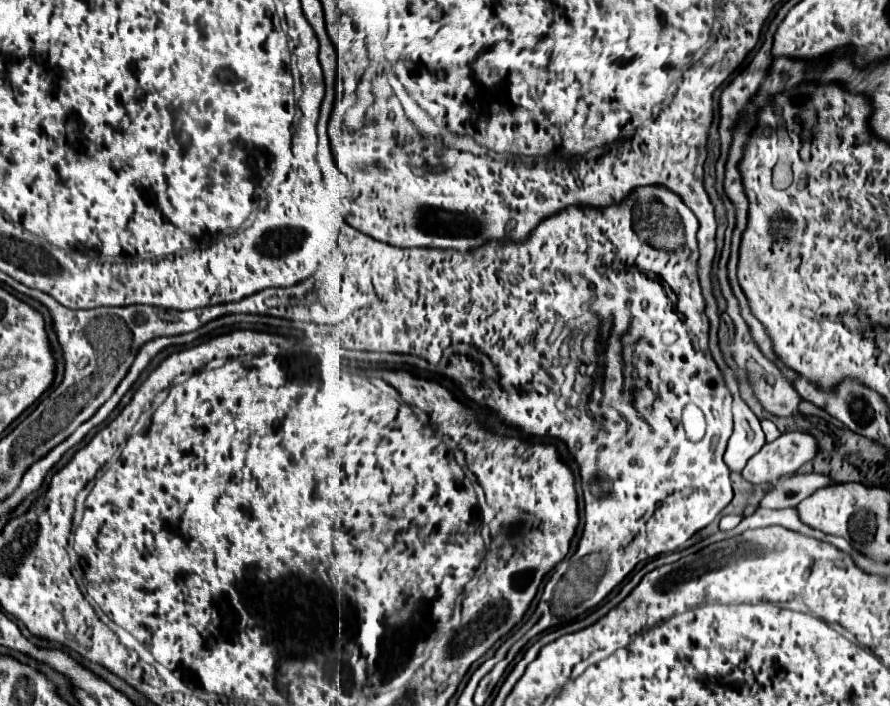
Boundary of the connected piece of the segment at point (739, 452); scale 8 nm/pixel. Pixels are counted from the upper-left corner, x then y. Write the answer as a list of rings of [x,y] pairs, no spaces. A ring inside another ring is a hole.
[[[712,346],[712,356],[734,398],[734,432],[728,440],[724,462],[730,470],[742,470],[746,466],[746,462],[752,458],[752,454],[756,454],[764,446],[764,432],[760,428],[760,420],[740,398],[736,378],[732,374],[732,370],[724,364],[718,346]]]

